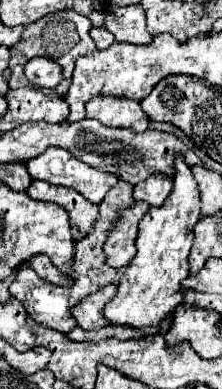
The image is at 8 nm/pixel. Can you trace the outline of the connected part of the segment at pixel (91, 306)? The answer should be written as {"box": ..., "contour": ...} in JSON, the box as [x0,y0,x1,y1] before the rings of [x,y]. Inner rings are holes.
{"box":[72,285,116,329],"contour":[[[106,285],[100,291],[96,291],[94,295],[88,295],[86,299],[82,299],[82,303],[78,303],[72,311],[72,317],[78,321],[78,325],[82,329],[102,329],[106,327],[110,321],[102,315],[106,303],[110,303],[110,299],[114,299],[116,295],[116,285]]]}

